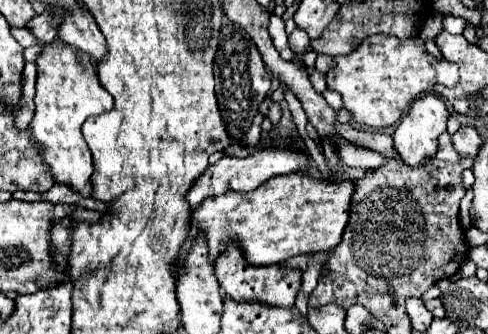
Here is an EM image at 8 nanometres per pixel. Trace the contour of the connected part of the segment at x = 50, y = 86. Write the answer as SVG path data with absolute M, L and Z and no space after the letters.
M56 39L46 45L42 55L36 59L38 65L38 81L36 81L36 113L30 123L32 141L42 145L44 161L52 167L52 175L56 183L68 185L80 197L92 195L92 153L82 137L80 125L90 115L106 113L114 107L112 95L100 85L98 73L88 57L88 53L70 47Z

